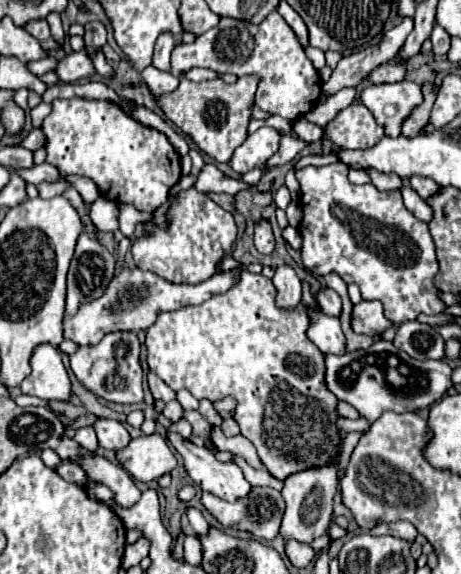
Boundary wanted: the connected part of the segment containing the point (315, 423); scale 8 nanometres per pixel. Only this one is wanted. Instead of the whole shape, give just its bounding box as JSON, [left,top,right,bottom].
[146,268,344,482]

